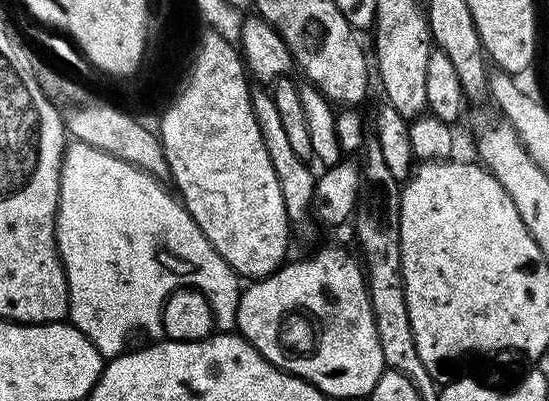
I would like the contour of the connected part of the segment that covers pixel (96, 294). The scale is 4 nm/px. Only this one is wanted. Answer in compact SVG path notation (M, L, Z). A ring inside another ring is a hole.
M71 142L66 145L59 166L59 200L55 205L53 221L55 250L59 253L63 277L67 280L69 322L81 330L89 342L93 342L99 355L104 358L118 356L124 351L123 339L127 332L135 332L138 328L157 331L159 319L163 316L163 299L174 288L188 286L200 292L207 299L214 323L220 329L236 327L240 277L228 266L225 258L217 254L209 238L205 238L182 203L163 189L163 182L151 173L142 172L137 166L88 144Z

